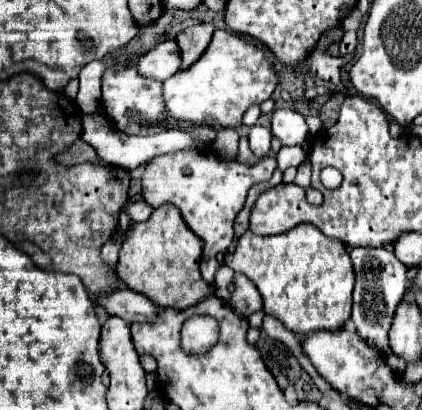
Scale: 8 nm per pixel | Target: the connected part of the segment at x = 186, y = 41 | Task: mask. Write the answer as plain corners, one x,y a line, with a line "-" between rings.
195,24
185,28
179,36
179,48
181,48
181,56
183,56
183,66
181,68
189,68
193,62
197,62
201,58
201,54
205,52
205,48
211,42
211,36
215,32
215,24

